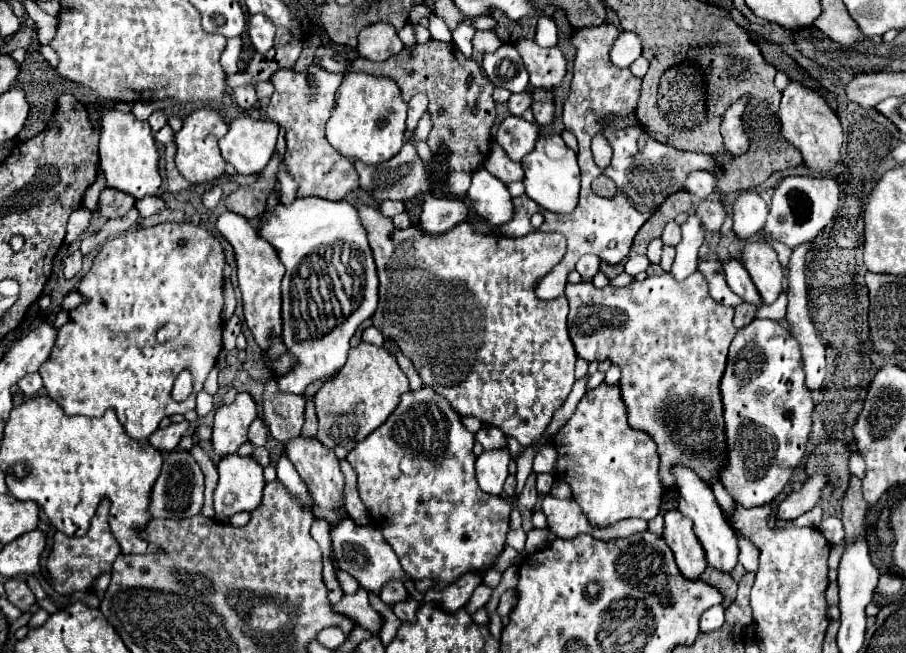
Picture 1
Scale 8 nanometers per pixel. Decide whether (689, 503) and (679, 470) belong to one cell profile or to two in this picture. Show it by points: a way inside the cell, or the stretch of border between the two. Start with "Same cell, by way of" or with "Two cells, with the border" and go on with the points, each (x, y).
Same cell, by way of (690, 487)

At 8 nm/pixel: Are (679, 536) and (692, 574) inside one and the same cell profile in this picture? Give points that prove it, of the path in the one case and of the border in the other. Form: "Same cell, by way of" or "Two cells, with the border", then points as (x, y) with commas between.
Same cell, by way of (683, 560)

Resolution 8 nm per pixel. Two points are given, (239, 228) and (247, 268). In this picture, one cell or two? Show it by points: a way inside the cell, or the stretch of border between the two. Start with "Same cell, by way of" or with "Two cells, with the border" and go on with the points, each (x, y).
Same cell, by way of (236, 244)

